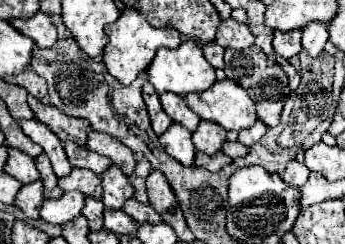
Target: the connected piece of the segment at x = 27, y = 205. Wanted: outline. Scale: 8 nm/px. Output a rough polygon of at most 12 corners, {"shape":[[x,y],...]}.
{"shape":[[42,181],[22,185],[16,205],[38,219],[44,201]]}

